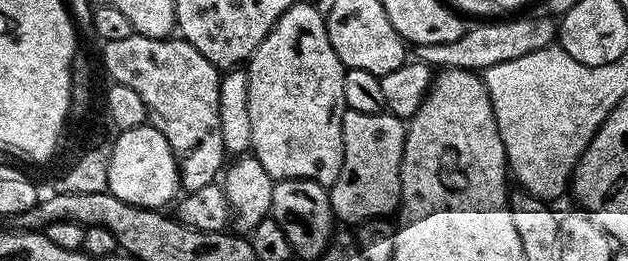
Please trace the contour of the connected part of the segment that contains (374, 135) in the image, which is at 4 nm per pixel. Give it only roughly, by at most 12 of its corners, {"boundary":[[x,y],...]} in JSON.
{"boundary":[[343,115],[343,167],[328,186],[338,222],[401,203],[406,122]]}

